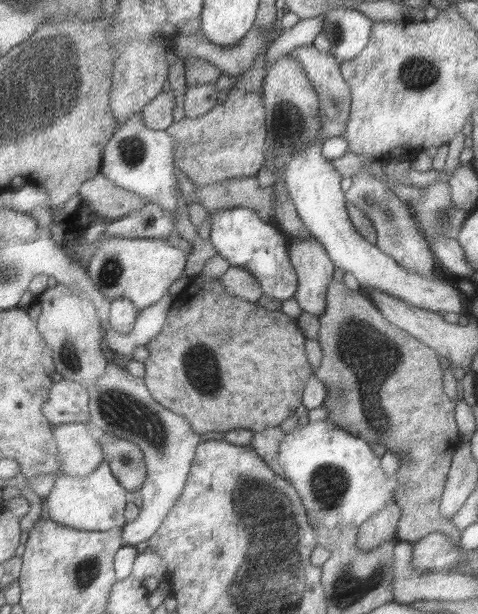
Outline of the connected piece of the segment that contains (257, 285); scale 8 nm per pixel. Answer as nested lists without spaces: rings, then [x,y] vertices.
[[[233,266],[229,273],[221,281],[228,293],[242,297],[251,302],[260,302],[266,295],[260,280],[256,278],[248,269]]]

